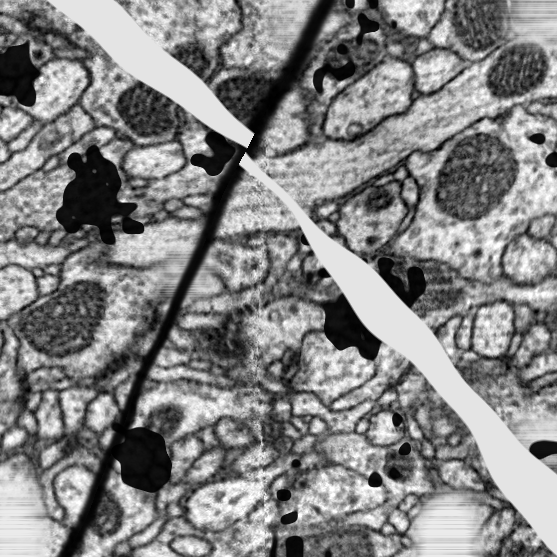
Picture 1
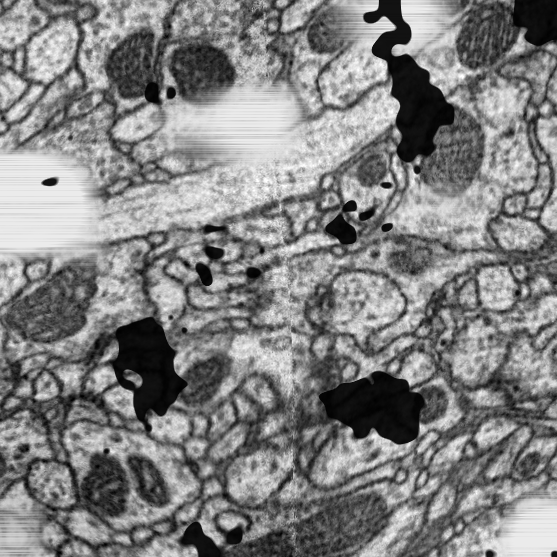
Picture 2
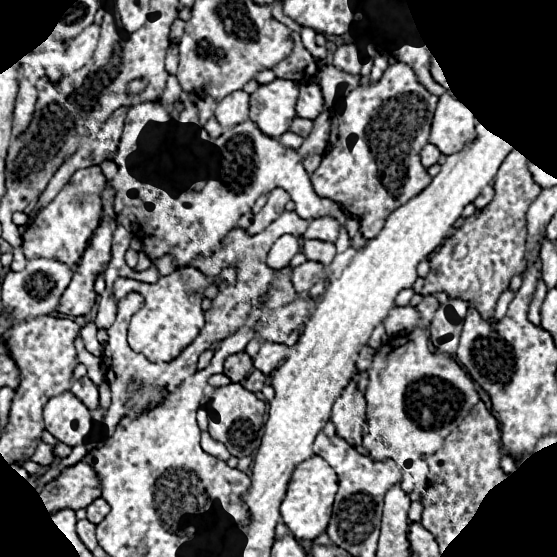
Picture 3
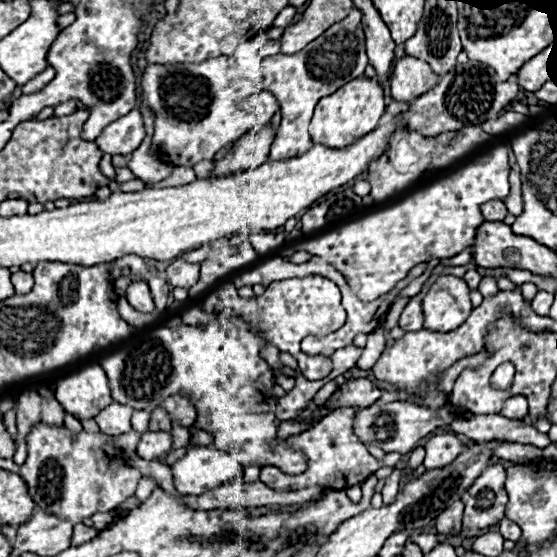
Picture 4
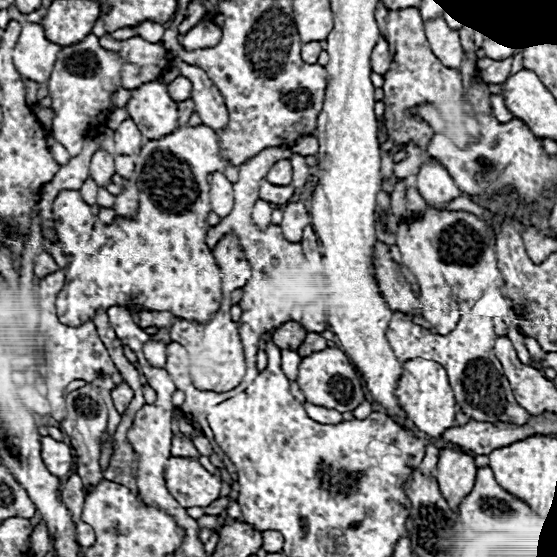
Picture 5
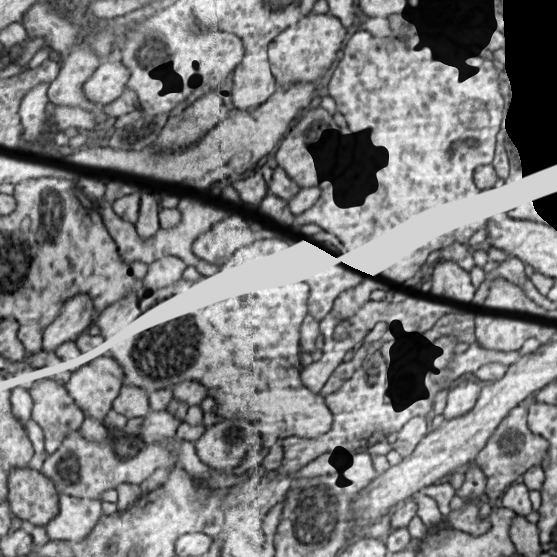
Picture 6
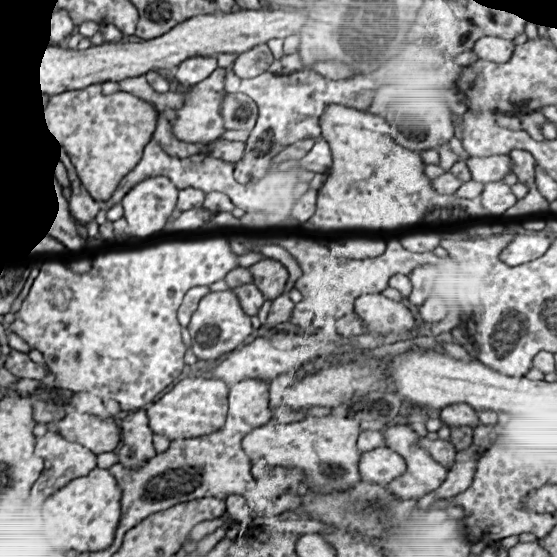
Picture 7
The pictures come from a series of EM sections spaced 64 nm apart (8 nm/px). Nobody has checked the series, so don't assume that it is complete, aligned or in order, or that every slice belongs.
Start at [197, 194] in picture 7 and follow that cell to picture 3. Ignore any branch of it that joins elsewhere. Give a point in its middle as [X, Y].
[82, 387]

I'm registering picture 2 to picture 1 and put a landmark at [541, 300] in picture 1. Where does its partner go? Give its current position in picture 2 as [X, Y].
[538, 260]

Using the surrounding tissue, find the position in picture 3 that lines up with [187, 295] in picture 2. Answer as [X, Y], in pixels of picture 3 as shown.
[300, 217]

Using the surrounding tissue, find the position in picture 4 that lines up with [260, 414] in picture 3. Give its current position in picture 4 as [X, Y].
[312, 213]

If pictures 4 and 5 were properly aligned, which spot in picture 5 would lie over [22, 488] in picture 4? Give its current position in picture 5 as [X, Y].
[78, 36]

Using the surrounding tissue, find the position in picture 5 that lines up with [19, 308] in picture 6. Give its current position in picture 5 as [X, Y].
[231, 48]

